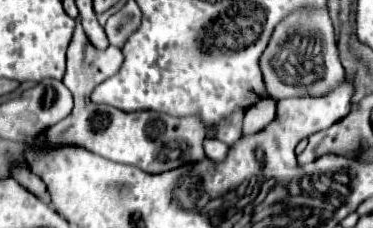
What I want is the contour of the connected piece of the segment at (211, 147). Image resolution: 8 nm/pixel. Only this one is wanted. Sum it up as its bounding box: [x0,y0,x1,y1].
[203,139,227,161]

